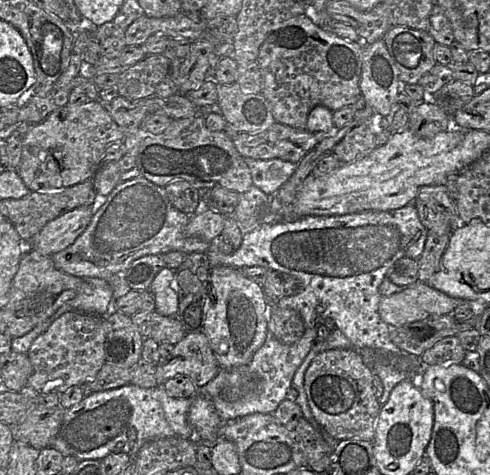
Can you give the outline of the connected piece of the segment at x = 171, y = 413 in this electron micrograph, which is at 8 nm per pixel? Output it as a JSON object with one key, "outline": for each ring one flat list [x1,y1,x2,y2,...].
{"outline":[[159,385,153,396,161,403,165,418,177,436,191,439,195,443,201,442,187,420,192,398,171,397,163,385]]}

